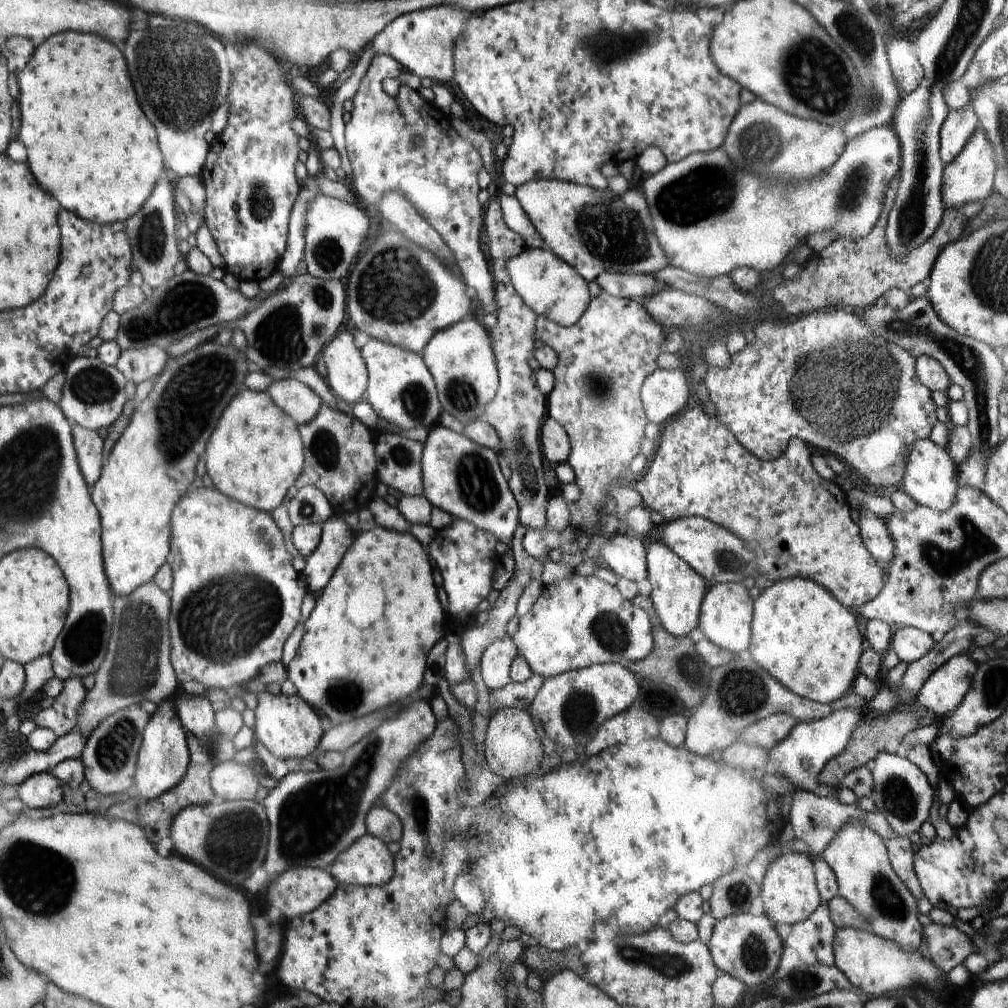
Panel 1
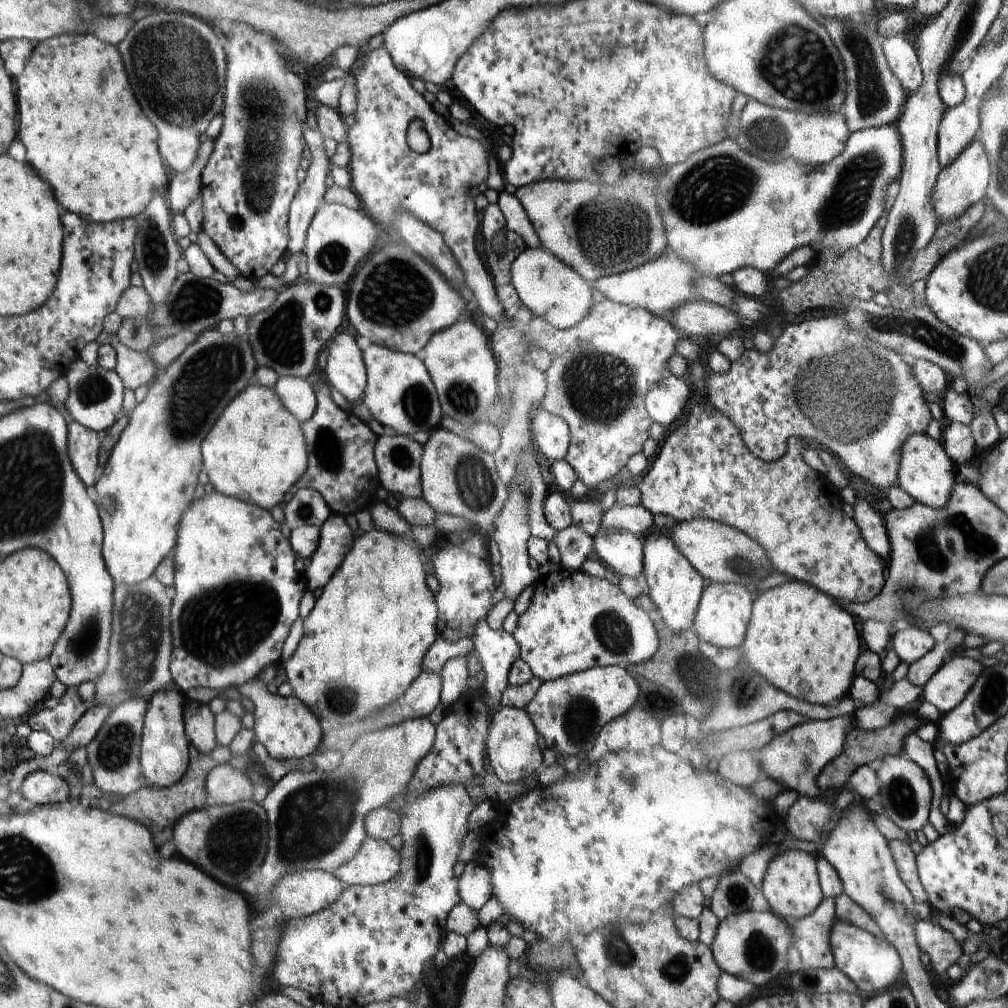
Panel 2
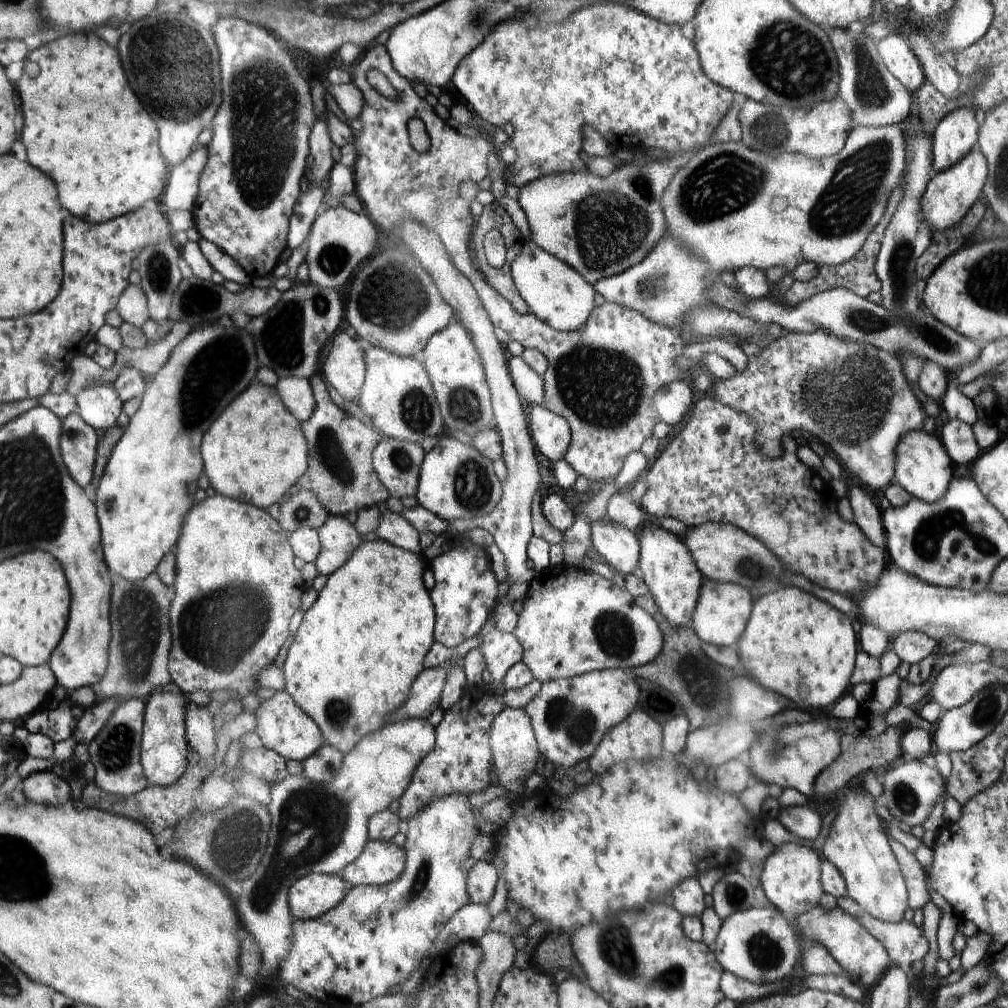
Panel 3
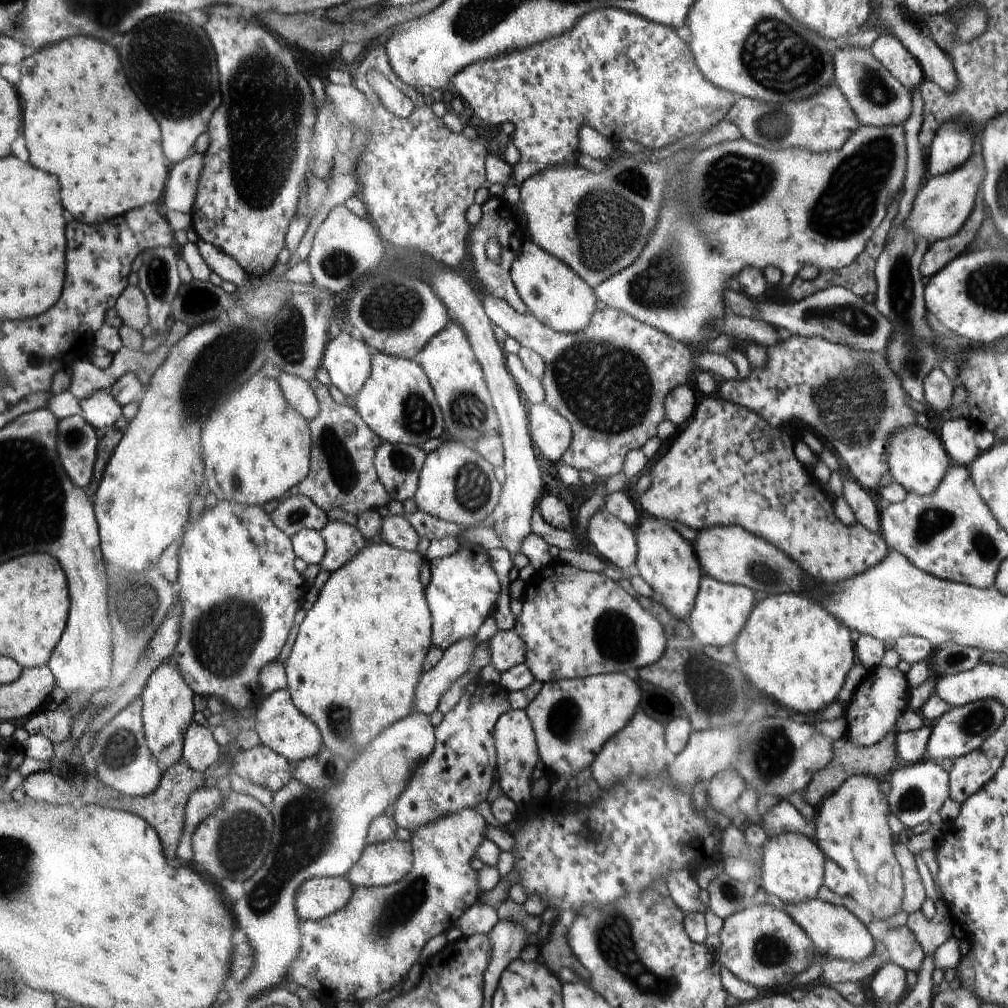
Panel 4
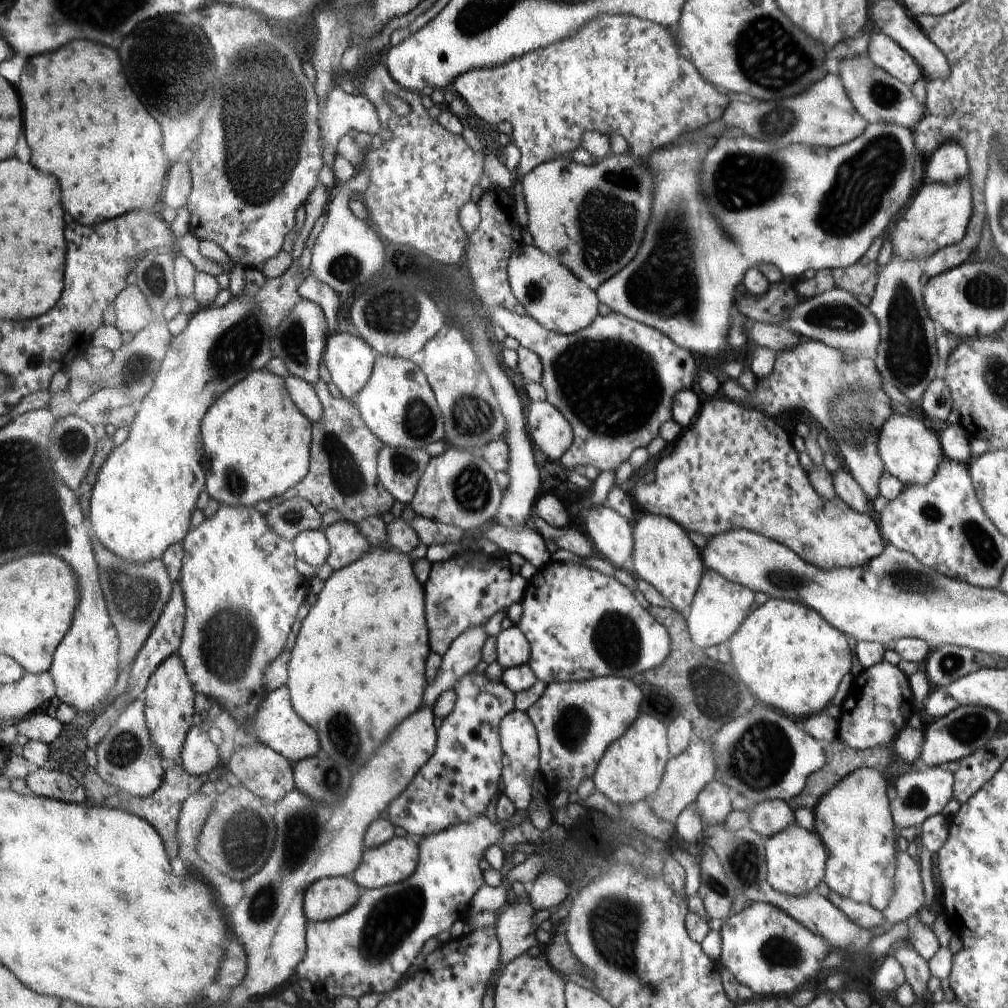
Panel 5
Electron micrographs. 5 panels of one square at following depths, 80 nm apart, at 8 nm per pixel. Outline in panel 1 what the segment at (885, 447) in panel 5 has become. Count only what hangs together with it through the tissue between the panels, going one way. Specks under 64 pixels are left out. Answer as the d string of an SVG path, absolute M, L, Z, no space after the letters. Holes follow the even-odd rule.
M930 437L918 439L912 443L906 457L900 488L908 496L911 496L917 505L924 505L938 512L944 512L955 503L960 488L957 474L957 465L944 447L934 443Z

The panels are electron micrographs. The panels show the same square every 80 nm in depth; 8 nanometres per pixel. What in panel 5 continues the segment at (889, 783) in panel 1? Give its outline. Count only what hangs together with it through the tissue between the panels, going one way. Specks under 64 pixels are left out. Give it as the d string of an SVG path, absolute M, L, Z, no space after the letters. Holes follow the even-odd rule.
M944 767L918 770L902 774L896 780L896 792L892 798L894 824L900 828L908 828L917 824L925 825L929 816L938 815L953 798L954 777Z

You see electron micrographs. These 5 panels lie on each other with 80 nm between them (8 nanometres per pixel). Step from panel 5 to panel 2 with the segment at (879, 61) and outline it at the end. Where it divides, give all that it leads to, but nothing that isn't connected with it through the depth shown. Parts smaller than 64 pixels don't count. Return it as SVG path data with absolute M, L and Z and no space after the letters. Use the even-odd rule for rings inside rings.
M903 34L887 36L881 45L889 58L890 70L901 81L902 88L907 94L915 93L924 80L915 46Z

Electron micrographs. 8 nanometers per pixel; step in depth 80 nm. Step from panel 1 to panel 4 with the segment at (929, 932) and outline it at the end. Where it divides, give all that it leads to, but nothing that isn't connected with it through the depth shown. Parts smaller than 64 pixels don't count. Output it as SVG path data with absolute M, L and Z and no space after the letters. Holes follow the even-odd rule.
M874 919L867 926L873 938L883 942L887 948L890 961L901 966L906 972L912 970L919 975L925 954L916 941L918 938L906 925L891 928L884 921Z

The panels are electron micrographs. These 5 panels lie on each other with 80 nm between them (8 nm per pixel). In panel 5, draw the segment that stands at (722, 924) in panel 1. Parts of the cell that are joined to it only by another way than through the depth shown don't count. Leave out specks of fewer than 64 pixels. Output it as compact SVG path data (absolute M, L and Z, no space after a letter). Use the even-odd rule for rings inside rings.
M748 903L741 912L730 915L723 921L720 932L720 966L728 969L739 984L750 987L753 994L762 994L762 996L784 997L784 994L786 996L792 994L804 982L812 980L818 974L818 970L822 968L824 958L832 950L831 944L825 938L822 938L818 933L814 933L801 922L790 920L790 915L770 903Z

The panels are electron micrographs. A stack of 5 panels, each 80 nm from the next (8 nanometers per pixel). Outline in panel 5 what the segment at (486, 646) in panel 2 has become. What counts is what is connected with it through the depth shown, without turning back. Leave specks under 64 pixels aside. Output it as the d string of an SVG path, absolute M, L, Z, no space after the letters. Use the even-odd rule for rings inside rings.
M512 625L502 629L496 637L496 654L497 662L504 669L528 664L532 656L532 644L518 626Z

